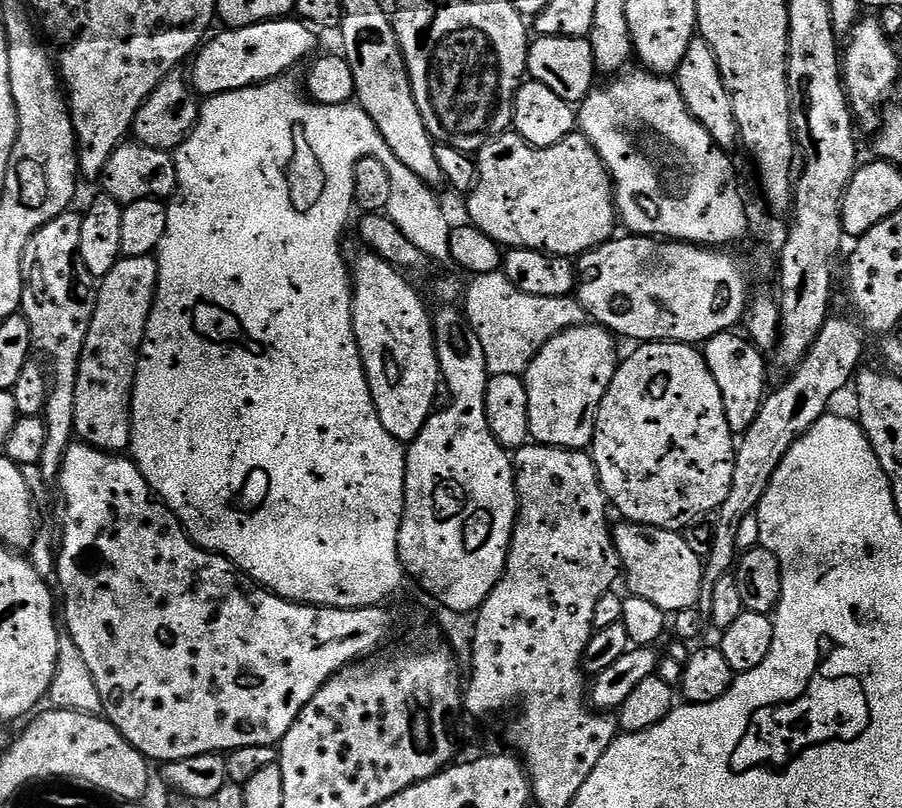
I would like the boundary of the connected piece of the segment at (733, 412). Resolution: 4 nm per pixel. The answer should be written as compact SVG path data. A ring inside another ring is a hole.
M735 331L720 332L714 338L705 340L702 345L704 361L722 390L722 406L726 410L726 422L730 422L733 434L742 434L750 430L758 410L764 404L764 356L765 353L752 343L747 335L735 336Z

